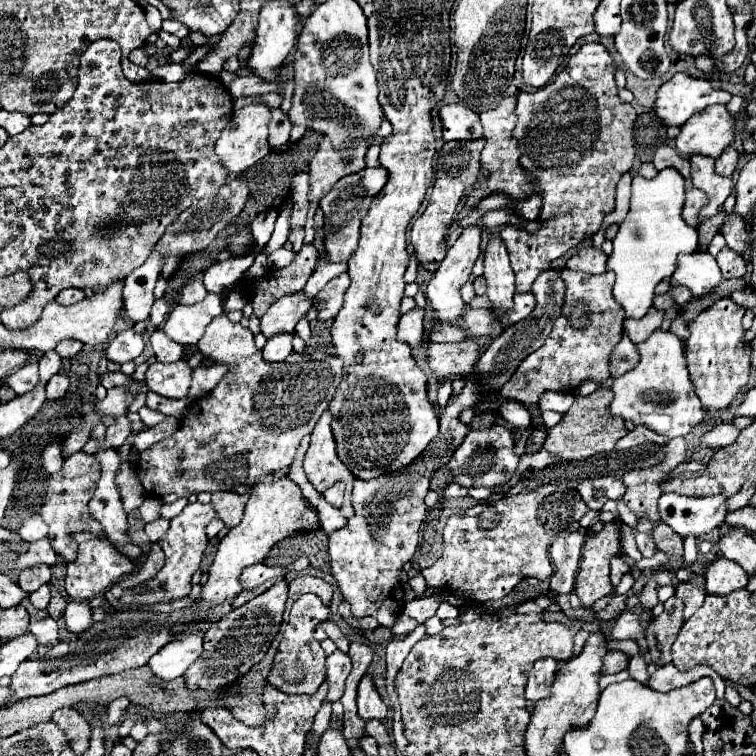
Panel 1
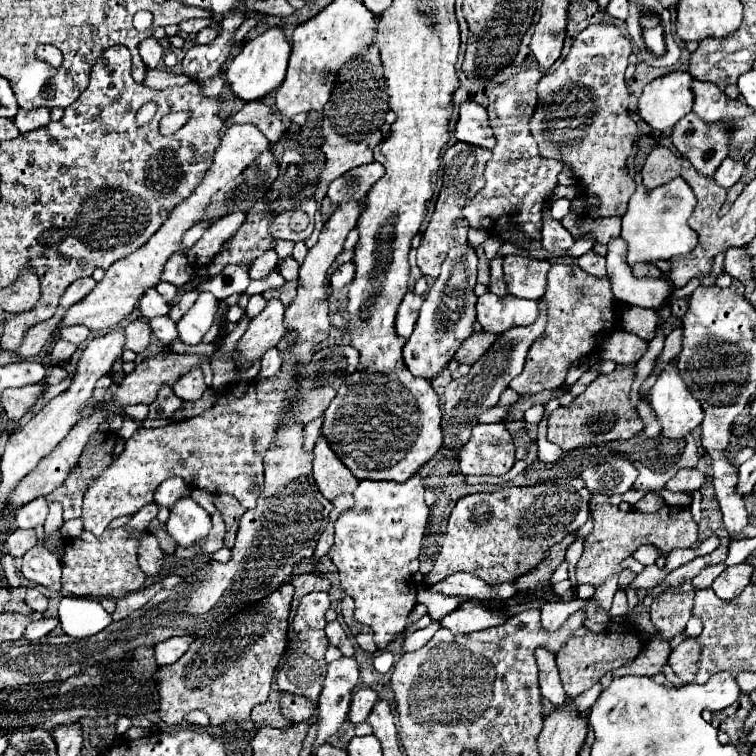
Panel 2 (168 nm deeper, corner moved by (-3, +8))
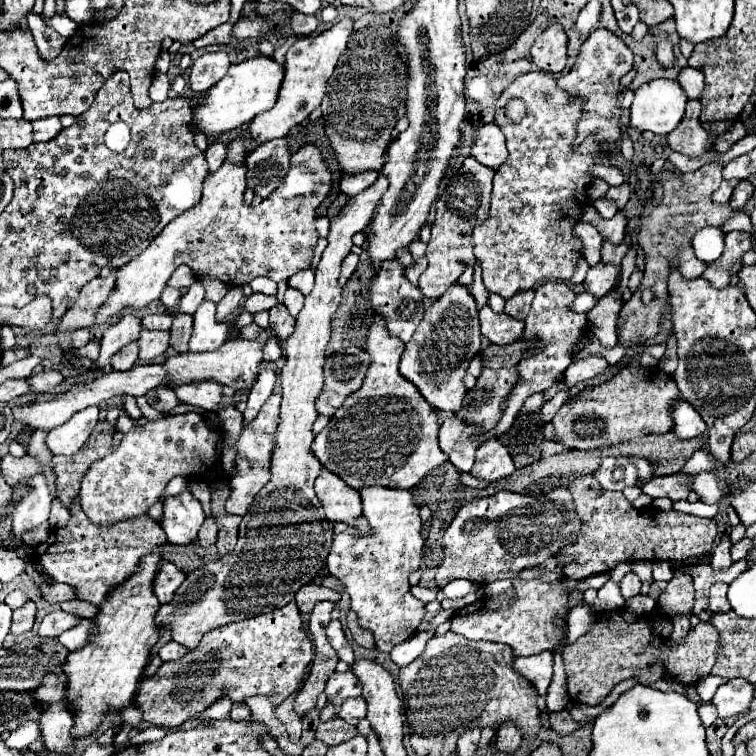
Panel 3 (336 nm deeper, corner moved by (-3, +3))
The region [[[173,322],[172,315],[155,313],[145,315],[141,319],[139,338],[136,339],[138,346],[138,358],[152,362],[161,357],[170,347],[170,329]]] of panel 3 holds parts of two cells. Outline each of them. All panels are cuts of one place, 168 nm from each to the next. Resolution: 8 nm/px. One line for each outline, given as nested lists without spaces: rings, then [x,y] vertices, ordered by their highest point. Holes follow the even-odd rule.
[[[164,312],[155,313],[145,315],[143,319],[141,319],[141,326],[144,329],[170,332],[172,322],[172,315],[166,315]]]
[[[140,328],[138,346],[138,358],[152,362],[161,357],[170,347],[170,332]]]

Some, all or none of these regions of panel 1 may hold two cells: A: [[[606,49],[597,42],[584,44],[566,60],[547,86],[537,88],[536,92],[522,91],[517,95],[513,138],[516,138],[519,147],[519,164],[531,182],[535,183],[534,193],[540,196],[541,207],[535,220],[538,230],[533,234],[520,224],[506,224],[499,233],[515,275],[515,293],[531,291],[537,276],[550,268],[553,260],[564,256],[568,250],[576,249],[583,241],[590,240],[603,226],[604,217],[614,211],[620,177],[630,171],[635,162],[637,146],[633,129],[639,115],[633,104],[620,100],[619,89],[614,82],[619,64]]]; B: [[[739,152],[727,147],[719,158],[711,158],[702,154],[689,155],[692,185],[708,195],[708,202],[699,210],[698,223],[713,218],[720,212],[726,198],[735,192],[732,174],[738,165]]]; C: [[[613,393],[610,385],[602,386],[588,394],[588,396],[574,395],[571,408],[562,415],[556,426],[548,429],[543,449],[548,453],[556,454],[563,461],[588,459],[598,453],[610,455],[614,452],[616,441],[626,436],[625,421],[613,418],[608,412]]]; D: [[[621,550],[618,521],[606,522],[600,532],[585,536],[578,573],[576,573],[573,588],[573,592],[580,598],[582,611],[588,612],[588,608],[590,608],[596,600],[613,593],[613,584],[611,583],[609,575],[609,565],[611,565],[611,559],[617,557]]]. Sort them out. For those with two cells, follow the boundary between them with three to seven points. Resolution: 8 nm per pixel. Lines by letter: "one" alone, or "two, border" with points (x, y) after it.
A: one
B: two, border (715, 158), (715, 171), (730, 177)
C: one
D: one

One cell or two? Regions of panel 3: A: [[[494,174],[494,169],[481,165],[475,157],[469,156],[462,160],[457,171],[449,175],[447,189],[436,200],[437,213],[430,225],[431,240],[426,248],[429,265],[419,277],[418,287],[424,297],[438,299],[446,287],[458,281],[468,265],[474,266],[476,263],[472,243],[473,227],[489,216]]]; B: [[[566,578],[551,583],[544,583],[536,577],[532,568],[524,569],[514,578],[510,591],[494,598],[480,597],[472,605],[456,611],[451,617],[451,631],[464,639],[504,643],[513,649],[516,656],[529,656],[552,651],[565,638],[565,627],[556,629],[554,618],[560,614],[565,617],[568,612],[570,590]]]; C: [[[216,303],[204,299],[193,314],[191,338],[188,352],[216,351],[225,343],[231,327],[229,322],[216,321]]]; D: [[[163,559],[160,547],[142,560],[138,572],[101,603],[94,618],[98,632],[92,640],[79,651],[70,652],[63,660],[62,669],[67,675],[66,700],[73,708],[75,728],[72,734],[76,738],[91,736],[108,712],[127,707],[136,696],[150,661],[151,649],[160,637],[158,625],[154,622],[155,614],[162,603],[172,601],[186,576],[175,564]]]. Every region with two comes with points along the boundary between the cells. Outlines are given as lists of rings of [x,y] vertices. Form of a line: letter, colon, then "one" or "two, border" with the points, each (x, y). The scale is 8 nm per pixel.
A: one
B: one
C: one
D: two, border (162, 559), (158, 564), (152, 581), (152, 592), (161, 603)

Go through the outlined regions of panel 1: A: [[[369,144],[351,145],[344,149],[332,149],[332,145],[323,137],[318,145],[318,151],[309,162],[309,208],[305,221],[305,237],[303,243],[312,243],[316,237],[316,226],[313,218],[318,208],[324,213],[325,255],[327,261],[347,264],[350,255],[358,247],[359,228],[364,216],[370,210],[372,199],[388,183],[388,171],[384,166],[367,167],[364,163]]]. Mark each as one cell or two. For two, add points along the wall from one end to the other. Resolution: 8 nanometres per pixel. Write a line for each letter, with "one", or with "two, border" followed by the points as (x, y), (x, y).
A: two, border (366, 167), (344, 175), (319, 200), (319, 207)

